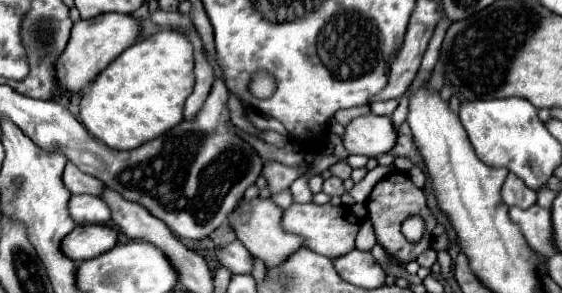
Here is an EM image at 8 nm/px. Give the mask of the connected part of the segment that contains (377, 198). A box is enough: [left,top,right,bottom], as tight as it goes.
[367,172,437,262]

